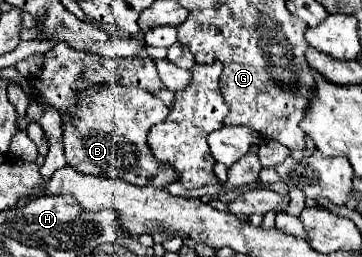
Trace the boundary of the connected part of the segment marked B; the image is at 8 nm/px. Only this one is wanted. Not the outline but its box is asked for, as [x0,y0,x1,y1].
[61,83,175,187]

